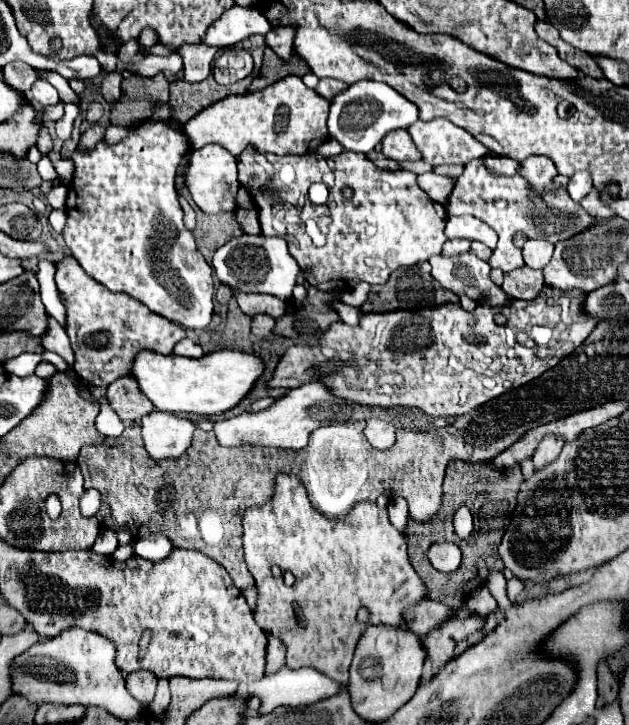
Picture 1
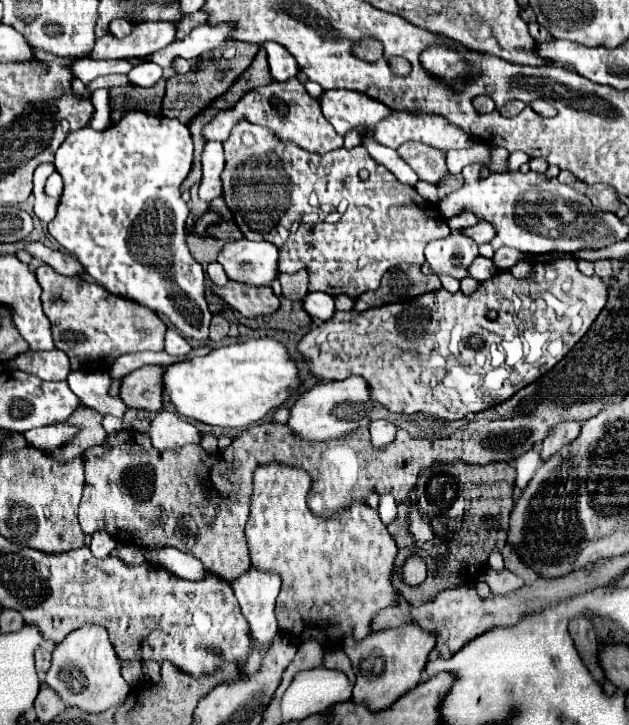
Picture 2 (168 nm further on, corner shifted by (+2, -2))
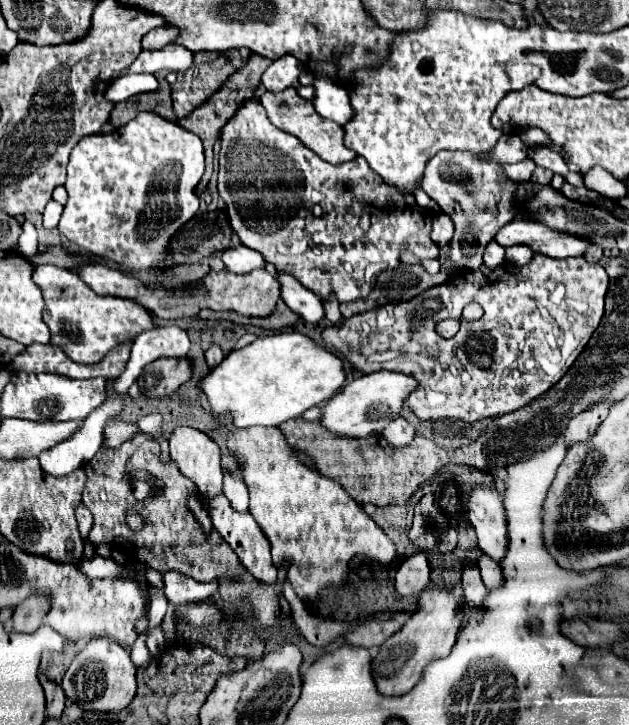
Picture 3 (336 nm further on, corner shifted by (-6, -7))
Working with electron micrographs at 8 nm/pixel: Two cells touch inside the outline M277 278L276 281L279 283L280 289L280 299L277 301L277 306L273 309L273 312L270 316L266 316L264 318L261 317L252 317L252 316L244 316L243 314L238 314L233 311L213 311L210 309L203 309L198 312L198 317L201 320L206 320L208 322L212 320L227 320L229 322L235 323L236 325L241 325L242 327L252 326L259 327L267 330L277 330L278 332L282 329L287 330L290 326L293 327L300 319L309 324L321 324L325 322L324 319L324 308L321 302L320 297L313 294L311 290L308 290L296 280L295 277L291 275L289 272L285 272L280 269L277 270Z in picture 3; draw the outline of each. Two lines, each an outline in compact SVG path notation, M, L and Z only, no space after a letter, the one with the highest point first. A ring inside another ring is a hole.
M280 269L276 274L276 281L281 288L280 299L283 299L284 304L287 304L291 311L297 313L300 319L311 325L325 322L320 297L305 288L291 273Z
M279 299L276 305L271 315L264 318L244 316L243 314L238 314L233 311L213 311L210 309L199 311L198 317L208 322L212 320L227 320L236 325L241 325L244 328L247 326L256 326L272 331L277 330L278 332L282 329L287 330L290 326L293 327L293 325L300 320L300 316L291 311L291 309L287 307L287 304L284 304L283 299Z

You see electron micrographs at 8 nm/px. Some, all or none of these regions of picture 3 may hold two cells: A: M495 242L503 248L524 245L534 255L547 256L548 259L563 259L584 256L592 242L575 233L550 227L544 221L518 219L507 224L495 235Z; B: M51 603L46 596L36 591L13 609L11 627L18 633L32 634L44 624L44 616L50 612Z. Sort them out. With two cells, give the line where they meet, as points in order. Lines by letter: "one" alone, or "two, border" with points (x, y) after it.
A: one
B: one

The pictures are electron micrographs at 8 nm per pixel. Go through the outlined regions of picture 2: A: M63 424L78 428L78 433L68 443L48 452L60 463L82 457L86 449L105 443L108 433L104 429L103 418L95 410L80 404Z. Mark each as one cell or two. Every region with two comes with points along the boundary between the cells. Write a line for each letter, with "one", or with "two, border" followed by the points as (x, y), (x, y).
A: one

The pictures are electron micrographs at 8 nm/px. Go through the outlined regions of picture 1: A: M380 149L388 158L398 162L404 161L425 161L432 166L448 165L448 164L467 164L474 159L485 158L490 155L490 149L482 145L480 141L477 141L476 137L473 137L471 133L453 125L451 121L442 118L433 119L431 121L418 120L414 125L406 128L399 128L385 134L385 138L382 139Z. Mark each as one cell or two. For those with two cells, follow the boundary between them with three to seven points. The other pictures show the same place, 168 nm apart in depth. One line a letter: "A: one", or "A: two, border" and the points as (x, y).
A: two, border (407, 129), (414, 144), (422, 159)

